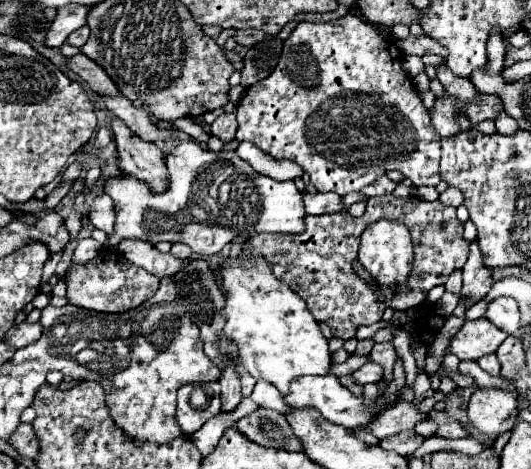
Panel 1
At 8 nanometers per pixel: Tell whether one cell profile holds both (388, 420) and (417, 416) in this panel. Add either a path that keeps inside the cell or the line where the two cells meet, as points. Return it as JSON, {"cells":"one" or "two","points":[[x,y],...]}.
{"cells":"one","points":[[402,422]]}

